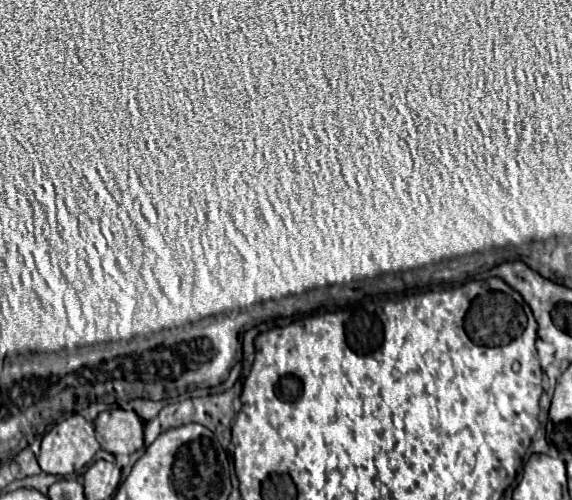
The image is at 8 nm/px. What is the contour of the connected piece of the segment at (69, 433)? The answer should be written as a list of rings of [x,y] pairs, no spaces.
[[[73,413],[58,425],[50,433],[44,435],[42,439],[42,449],[38,455],[38,465],[44,473],[52,475],[70,475],[70,473],[80,473],[94,457],[94,453],[100,449],[100,443],[96,441],[95,428],[92,422],[88,422],[78,413]]]

